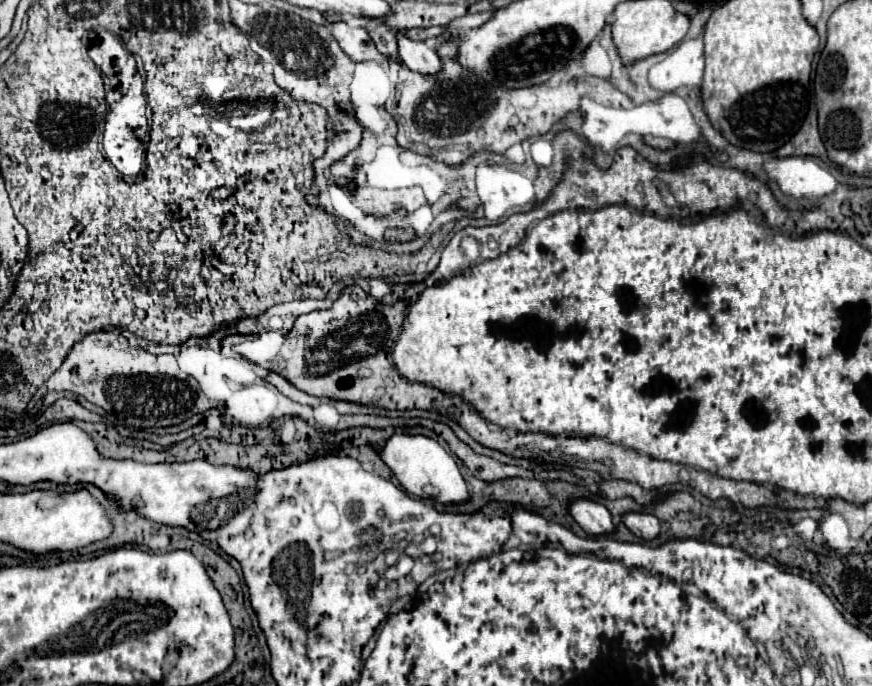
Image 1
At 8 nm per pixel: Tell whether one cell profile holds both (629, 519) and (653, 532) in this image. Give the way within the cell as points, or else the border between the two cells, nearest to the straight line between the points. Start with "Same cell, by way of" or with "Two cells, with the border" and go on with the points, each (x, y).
Same cell, by way of (641, 525)

